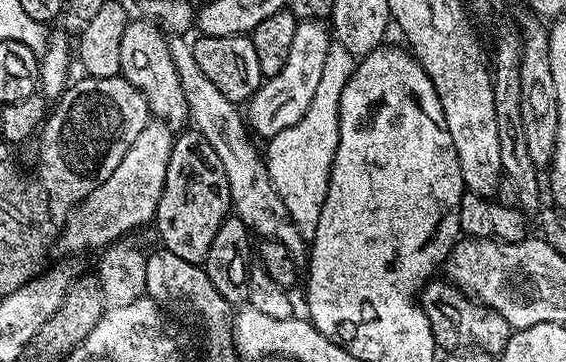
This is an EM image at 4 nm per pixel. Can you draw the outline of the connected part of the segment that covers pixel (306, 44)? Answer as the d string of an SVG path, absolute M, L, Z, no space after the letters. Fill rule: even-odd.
M299 21L296 33L292 35L292 49L288 51L284 68L280 68L276 76L265 79L262 87L248 99L244 114L254 134L258 133L262 140L275 138L284 132L284 128L292 128L292 124L296 124L296 120L308 112L308 104L312 104L312 96L316 93L331 41L332 34L325 21Z

